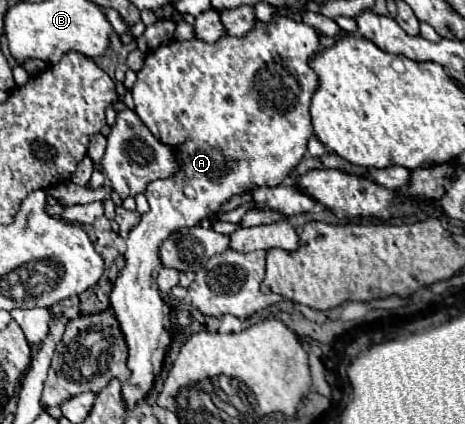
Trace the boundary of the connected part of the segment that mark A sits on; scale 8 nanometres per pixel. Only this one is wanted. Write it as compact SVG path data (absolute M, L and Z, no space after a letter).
M276 16L272 22L256 20L252 32L238 38L222 36L214 44L202 40L172 40L146 56L138 80L132 86L136 114L156 138L176 146L180 170L172 178L148 184L144 194L150 210L142 214L140 222L130 230L126 238L128 248L124 252L124 266L112 284L110 304L118 316L130 350L128 368L132 370L132 376L122 384L122 398L128 408L132 408L152 388L152 354L158 348L158 342L162 342L160 336L164 332L164 300L156 284L158 270L162 268L158 254L160 244L172 232L200 224L202 218L216 212L218 206L234 194L260 186L276 186L298 166L306 152L306 142L312 136L308 106L318 80L308 62L316 52L318 32L312 26L296 22L290 16Z

